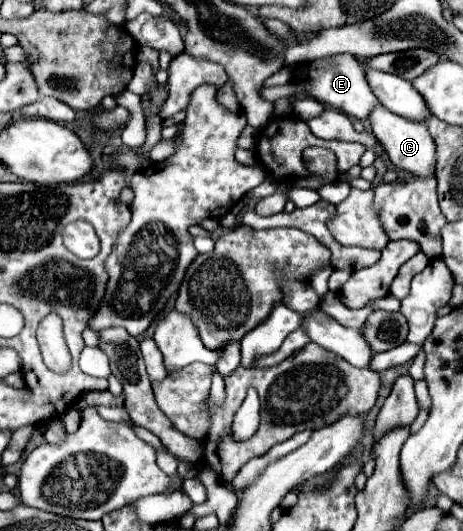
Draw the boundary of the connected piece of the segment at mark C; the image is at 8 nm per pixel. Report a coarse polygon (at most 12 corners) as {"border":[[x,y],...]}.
{"border":[[373,110],[375,138],[397,168],[435,172],[435,142],[425,124]]}

